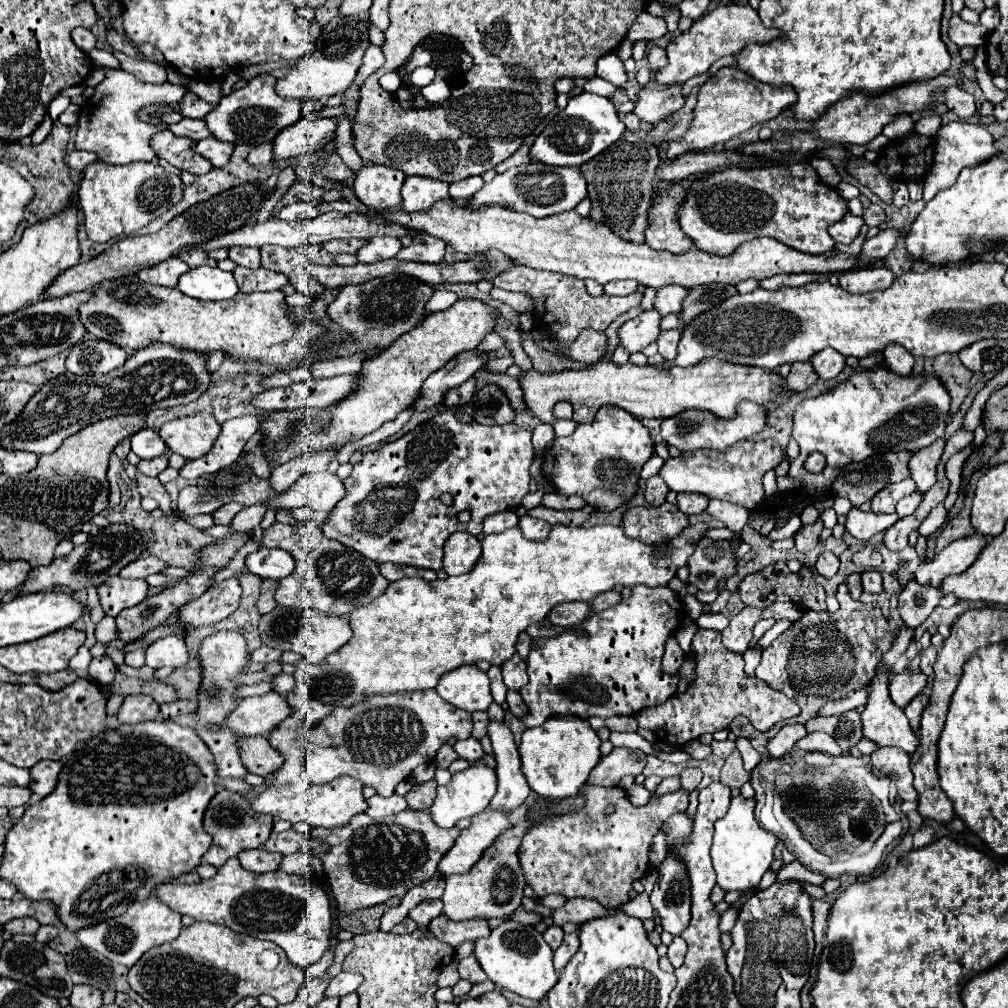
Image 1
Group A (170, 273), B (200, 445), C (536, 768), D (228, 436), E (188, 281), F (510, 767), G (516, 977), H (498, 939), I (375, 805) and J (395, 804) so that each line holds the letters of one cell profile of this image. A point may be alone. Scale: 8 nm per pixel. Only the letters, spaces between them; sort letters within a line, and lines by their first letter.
A
B
C
D
E
F
G H
I J

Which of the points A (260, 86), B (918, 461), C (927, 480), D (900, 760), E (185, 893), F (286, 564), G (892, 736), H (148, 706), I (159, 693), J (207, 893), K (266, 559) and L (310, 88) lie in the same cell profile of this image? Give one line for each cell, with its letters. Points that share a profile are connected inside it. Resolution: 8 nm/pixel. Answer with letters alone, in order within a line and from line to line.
A
B C
D
E J
F K
G
H
I
L

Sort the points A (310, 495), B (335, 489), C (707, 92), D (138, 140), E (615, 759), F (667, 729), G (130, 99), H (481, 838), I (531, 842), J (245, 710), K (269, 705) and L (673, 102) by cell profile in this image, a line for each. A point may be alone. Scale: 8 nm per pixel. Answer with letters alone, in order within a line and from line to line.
A B
C
D G
E
F
H
I
J K
L

